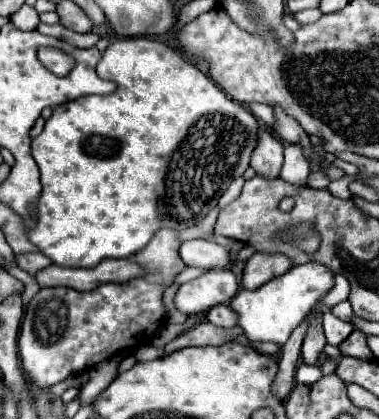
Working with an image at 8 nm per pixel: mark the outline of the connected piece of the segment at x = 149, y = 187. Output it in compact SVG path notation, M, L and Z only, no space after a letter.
M135 37L135 39L119 39L111 43L101 61L97 63L97 75L101 79L117 83L117 89L109 95L83 95L79 99L73 99L69 103L63 103L53 109L53 115L47 119L45 129L39 137L33 139L33 159L37 161L41 169L41 185L43 193L37 201L37 223L33 231L29 233L29 241L35 243L43 255L47 255L53 263L65 265L65 267L95 267L103 259L125 259L129 255L135 255L141 251L149 239L163 227L169 229L185 229L193 226L197 215L205 217L209 211L209 203L223 191L225 185L229 185L233 179L241 177L245 169L249 167L249 159L253 149L257 147L257 133L259 123L257 119L243 107L243 103L237 103L229 99L217 83L213 83L205 73L201 73L195 65L187 63L179 53L169 49L165 43L147 39L147 37Z

